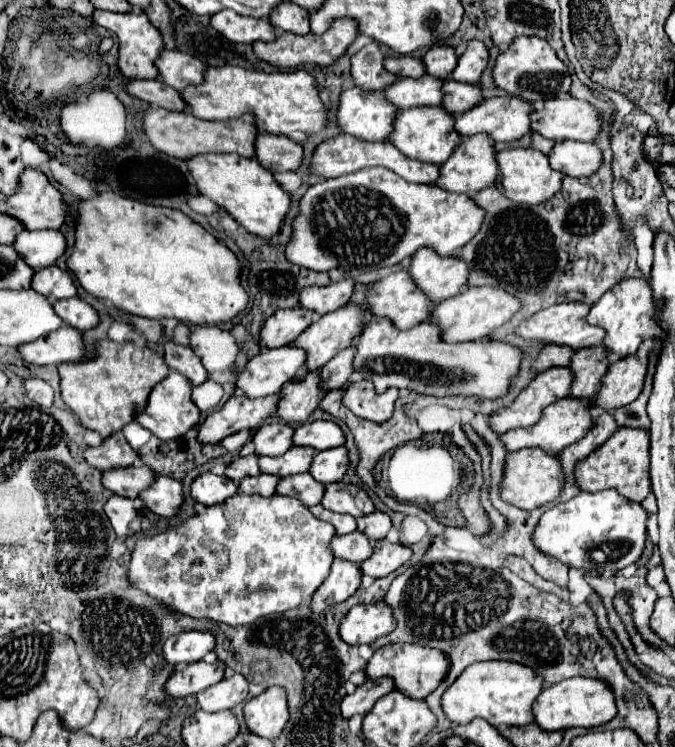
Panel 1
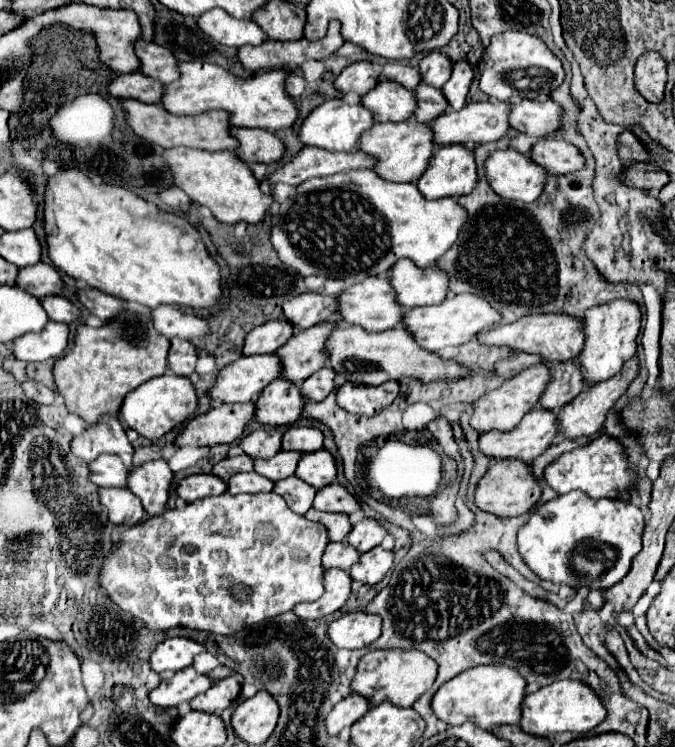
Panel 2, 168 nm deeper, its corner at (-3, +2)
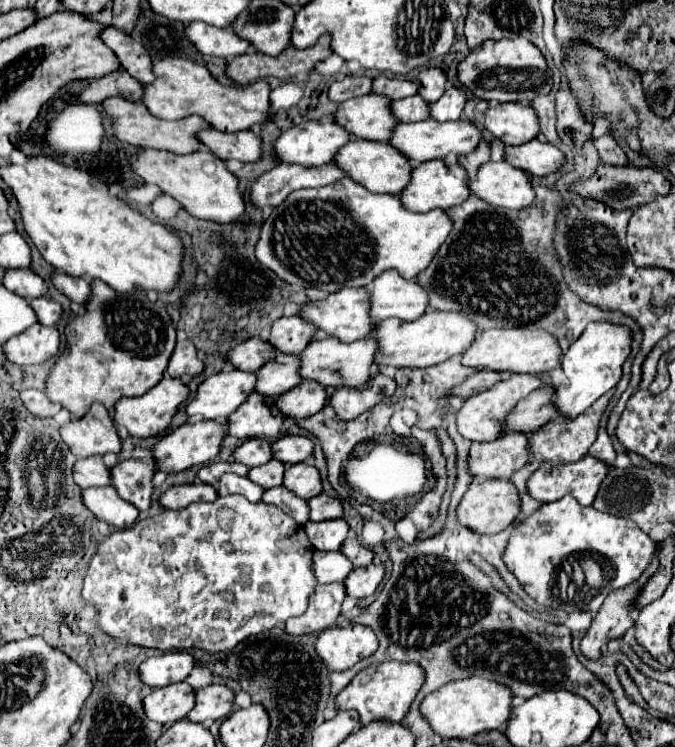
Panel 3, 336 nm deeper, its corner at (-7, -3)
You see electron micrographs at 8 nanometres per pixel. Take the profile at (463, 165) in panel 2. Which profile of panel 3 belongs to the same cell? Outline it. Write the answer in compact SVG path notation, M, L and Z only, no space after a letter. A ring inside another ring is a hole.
M432 159L426 163L420 163L412 169L412 177L410 183L402 189L402 193L398 195L404 209L408 211L430 211L434 207L438 209L450 209L460 205L462 201L466 201L470 195L468 187L466 187L466 171L462 165L458 163L446 163L442 159Z

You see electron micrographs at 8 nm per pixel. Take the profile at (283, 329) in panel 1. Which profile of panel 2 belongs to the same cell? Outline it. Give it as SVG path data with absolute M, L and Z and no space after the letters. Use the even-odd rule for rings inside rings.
M278 318L278 320L268 320L262 326L256 326L244 342L244 354L254 356L254 354L272 354L280 346L284 346L294 334L294 324L288 324L288 320Z

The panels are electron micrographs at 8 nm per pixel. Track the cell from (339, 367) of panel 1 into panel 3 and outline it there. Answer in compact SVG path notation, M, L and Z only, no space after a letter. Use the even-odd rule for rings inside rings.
M300 381L294 389L276 399L276 409L290 419L304 419L318 413L326 403L326 391L314 381Z

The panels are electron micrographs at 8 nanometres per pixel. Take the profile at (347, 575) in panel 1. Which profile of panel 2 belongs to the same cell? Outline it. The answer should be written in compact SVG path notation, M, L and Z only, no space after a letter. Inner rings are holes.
M336 568L326 570L324 594L314 602L296 604L296 608L294 608L296 616L300 616L302 620L316 620L316 618L324 618L328 614L334 614L350 598L350 594L352 594L350 586L352 586L352 578L348 576L346 570L336 570Z

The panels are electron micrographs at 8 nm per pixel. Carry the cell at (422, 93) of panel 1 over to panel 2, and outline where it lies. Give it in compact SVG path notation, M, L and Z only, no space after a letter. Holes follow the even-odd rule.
M386 80L368 92L362 98L362 104L372 110L376 122L402 122L416 110L416 92Z

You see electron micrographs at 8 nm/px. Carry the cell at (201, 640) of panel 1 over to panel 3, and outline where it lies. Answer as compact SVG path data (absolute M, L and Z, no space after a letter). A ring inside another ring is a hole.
M186 651L148 657L140 665L140 681L152 689L184 681L194 669L194 657Z

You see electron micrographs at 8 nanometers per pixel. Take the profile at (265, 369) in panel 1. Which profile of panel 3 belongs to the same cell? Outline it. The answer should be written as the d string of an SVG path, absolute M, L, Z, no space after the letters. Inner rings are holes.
M238 369L220 371L198 385L194 399L190 399L186 405L186 413L188 417L202 415L204 419L224 421L246 401L246 397L254 391L254 385L254 373Z

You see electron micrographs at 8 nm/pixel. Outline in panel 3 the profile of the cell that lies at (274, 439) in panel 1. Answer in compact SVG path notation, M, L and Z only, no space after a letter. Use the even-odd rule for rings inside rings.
M248 439L234 451L236 463L252 467L260 467L272 459L270 441L268 439Z

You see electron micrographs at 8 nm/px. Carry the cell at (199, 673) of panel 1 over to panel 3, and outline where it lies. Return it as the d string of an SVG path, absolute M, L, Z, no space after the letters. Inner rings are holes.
M186 681L152 689L152 693L144 697L142 705L148 719L162 725L176 723L194 707L194 689Z

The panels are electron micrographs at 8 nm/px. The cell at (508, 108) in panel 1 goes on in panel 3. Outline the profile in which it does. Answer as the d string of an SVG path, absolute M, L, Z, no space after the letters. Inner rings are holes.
M426 119L420 123L398 123L396 129L392 131L392 137L388 143L398 149L398 153L404 153L412 165L432 161L432 159L449 160L449 163L455 163L460 155L470 153L476 149L480 141L480 131L468 123L468 121L452 121L452 123L438 123L434 119Z

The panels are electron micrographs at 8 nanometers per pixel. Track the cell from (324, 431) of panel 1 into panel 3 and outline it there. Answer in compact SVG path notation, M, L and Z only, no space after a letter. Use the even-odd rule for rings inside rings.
M292 435L280 437L272 441L272 457L286 465L302 463L312 457L312 441L306 437L292 437Z

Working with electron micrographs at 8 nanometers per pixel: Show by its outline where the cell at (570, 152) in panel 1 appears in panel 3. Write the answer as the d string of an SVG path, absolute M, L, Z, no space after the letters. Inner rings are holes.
M532 139L528 143L508 147L504 161L510 163L512 167L528 171L534 177L544 177L548 173L554 173L554 171L562 169L564 155L554 145Z

